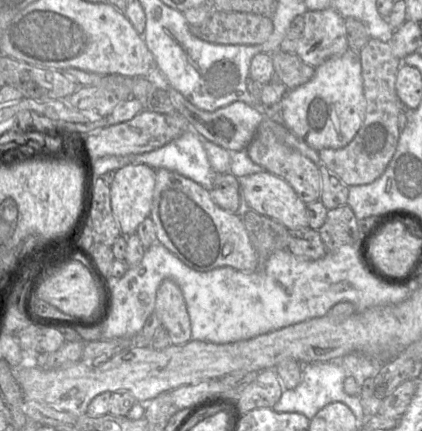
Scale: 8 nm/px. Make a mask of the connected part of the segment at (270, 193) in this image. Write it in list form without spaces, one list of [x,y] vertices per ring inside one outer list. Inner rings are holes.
[[[258,172],[238,178],[244,204],[283,224],[288,230],[308,227],[306,204],[282,178]]]

